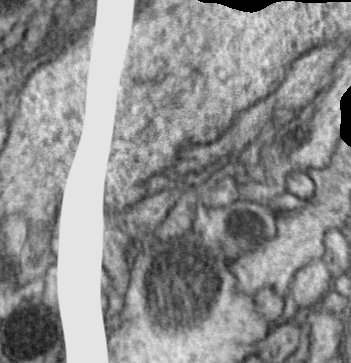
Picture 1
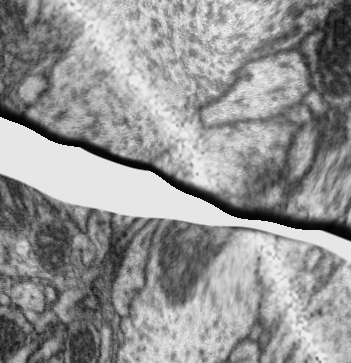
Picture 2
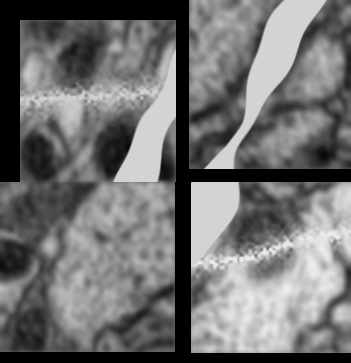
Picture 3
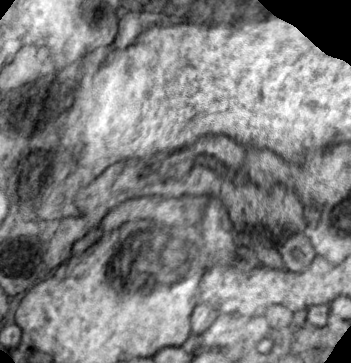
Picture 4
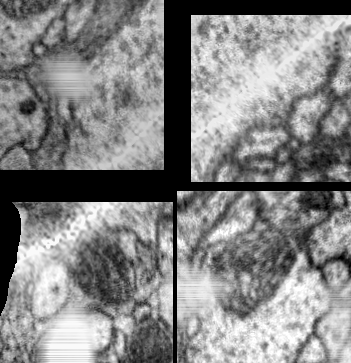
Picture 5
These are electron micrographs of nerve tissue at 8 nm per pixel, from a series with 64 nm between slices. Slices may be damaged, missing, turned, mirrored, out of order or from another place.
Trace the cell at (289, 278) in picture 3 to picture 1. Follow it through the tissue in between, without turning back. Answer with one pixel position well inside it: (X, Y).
(176, 359)

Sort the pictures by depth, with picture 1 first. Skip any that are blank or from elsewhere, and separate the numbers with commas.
1, 5, 4, 3, 2

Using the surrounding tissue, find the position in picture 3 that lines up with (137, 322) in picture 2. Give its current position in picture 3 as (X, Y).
(225, 282)

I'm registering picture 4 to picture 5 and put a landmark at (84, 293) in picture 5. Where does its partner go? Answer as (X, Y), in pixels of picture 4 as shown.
(2, 178)

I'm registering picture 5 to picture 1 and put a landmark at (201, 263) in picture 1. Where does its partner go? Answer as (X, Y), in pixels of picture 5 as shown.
(269, 251)

